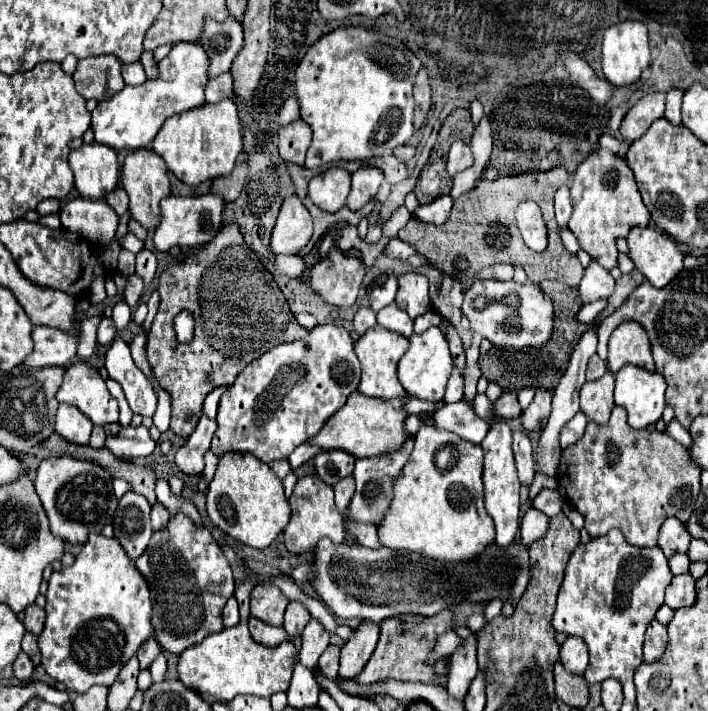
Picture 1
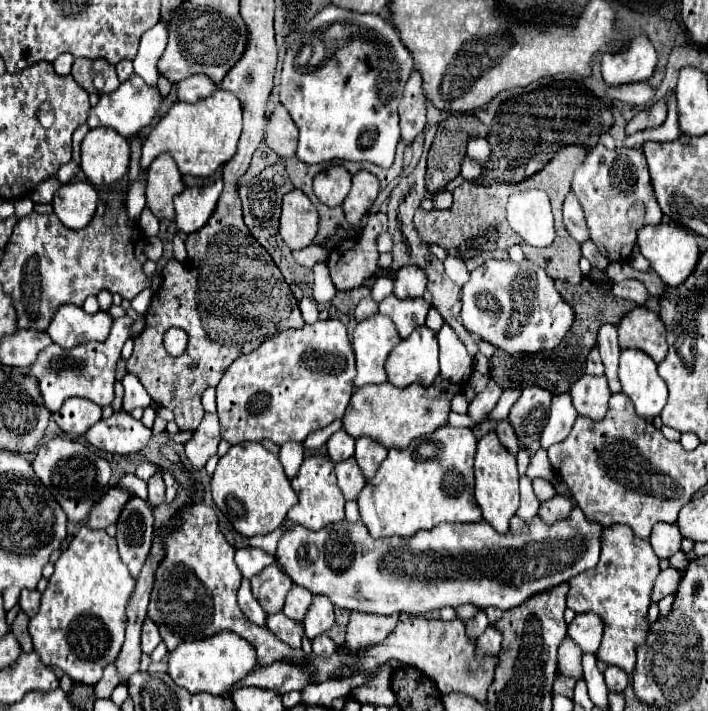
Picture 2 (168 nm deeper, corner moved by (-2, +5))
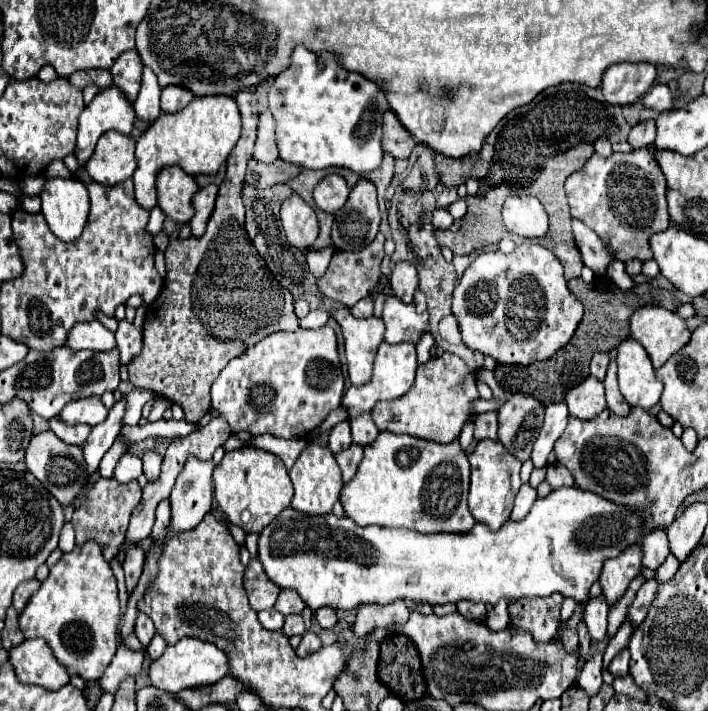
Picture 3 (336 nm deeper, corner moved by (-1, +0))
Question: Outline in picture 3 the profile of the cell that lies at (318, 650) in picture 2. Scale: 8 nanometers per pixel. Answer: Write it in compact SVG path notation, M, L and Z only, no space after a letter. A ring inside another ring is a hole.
M307 631L307 633L303 633L301 643L299 643L299 647L295 649L295 653L297 653L299 657L305 657L305 655L309 655L309 653L317 651L319 647L321 647L321 639L319 639L315 633Z

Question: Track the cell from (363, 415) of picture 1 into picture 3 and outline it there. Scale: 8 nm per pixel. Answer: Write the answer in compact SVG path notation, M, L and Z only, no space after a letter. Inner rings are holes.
M451 353L431 357L427 363L417 367L417 377L409 393L399 399L377 403L373 409L373 421L377 421L379 431L409 433L413 437L431 439L437 443L451 443L459 437L463 425L475 417L473 401L479 399L475 387L475 375L467 363Z

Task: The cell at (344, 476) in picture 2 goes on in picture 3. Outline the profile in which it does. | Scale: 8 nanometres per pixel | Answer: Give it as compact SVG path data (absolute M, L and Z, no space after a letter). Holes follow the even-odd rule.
M353 443L349 449L335 455L337 463L341 467L341 473L343 473L343 481L349 481L355 475L359 461L361 461L361 455L363 455L363 447L357 443Z

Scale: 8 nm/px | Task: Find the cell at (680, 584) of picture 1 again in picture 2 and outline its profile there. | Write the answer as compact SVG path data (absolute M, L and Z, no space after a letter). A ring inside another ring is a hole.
M668 568L662 570L662 574L658 576L656 584L654 584L654 602L660 602L664 596L676 596L678 586L682 580L682 570L678 568Z

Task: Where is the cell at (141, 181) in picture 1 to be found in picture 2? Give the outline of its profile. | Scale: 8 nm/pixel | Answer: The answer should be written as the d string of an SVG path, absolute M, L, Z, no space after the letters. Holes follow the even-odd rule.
M168 154L158 156L144 170L144 182L146 182L144 184L146 206L158 220L172 220L174 218L172 198L184 190L176 162Z

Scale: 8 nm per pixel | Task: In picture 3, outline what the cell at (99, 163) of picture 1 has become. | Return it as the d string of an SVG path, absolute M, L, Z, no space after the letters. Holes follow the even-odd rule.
M107 131L97 141L91 159L85 165L89 177L101 185L117 185L137 169L135 139L119 131Z

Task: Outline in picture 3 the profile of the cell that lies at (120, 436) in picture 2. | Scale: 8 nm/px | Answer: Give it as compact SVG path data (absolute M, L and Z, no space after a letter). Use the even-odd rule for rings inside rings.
M59 417L49 419L49 429L59 439L63 439L65 443L73 443L73 445L83 445L87 435L89 435L89 431L91 431L91 427L85 427L85 425L67 425Z

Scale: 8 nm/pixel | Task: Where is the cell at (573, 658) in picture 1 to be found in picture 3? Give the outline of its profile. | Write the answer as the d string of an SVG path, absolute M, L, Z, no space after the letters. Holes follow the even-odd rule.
M603 595L589 599L587 607L585 607L585 623L589 629L591 639L601 641L607 635L607 613L609 613L609 603L605 599L601 599Z

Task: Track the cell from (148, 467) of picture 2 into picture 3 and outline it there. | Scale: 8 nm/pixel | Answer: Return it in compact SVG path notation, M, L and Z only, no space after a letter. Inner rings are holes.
M125 453L125 455L119 459L113 477L115 477L117 481L121 481L121 483L129 483L129 479L137 479L141 473L143 473L143 469L141 469L141 459L139 459L137 455L133 455L133 453Z

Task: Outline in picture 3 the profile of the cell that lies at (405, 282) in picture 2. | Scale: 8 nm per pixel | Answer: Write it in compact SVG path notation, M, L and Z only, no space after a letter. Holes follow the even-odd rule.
M399 261L389 277L389 283L391 283L391 289L393 293L405 301L405 303L411 303L413 301L413 291L417 289L417 269L413 263L409 261Z

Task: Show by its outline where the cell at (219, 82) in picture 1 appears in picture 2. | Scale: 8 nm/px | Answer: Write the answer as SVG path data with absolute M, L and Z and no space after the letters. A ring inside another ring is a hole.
M196 74L196 76L180 80L178 88L176 88L176 94L178 94L178 100L198 102L202 98L208 98L216 90L218 90L218 86L206 74Z

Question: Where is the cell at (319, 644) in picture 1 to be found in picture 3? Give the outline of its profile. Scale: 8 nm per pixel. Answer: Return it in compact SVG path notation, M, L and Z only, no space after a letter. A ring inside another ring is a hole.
M321 607L315 611L315 617L323 629L331 629L337 623L337 611L333 607Z

